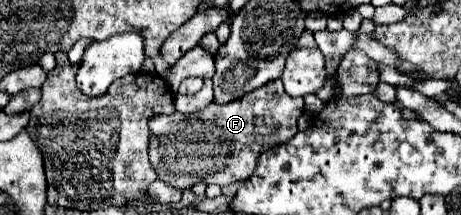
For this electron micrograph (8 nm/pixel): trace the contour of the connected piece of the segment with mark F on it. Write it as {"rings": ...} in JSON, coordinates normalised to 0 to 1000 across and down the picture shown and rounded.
{"rings":[[[605,367],[527,442],[523,460],[510,460],[501,479],[475,488],[475,479],[453,479],[445,507],[397,535],[380,516],[375,535],[336,535],[323,553],[323,758],[341,805],[341,833],[354,851],[401,888],[414,879],[423,851],[466,851],[466,860],[501,860],[501,851],[523,851],[536,842],[540,814],[553,795],[557,730],[566,702],[579,702],[605,665],[618,665],[644,619],[644,553],[657,526],[657,460],[631,460],[614,423],[614,386]]]}

